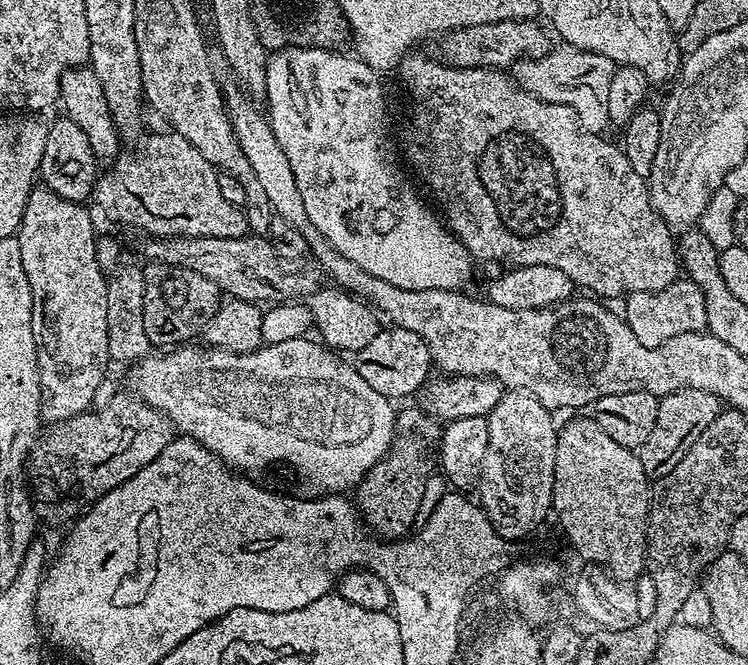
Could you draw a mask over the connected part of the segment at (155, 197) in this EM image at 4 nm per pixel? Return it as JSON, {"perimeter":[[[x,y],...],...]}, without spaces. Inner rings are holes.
{"perimeter":[[[171,130],[145,135],[144,145],[133,152],[121,151],[111,161],[109,172],[101,171],[94,189],[94,201],[112,220],[144,230],[145,235],[209,236],[238,238],[249,231],[247,218],[237,205],[222,198],[216,167],[186,138]]]}

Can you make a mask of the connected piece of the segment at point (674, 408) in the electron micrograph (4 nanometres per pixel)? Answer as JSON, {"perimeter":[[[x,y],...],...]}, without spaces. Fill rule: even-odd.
{"perimeter":[[[679,388],[670,394],[659,397],[660,405],[658,406],[658,418],[654,421],[654,430],[650,430],[650,438],[646,438],[644,447],[639,449],[638,455],[642,462],[642,470],[653,480],[658,481],[698,442],[698,434],[718,418],[722,410],[722,402],[714,394],[706,390],[694,390],[693,388]]]}

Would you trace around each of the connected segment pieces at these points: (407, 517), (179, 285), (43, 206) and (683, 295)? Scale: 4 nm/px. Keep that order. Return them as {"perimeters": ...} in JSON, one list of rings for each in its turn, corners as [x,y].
{"perimeters":[[[[419,406],[401,407],[397,411],[396,439],[392,442],[392,449],[361,478],[354,489],[357,513],[377,537],[404,538],[413,531],[412,523],[424,504],[424,491],[428,488],[432,464],[434,468],[441,431],[441,425]]],[[[152,262],[143,271],[145,278],[143,321],[146,338],[150,344],[184,346],[195,341],[192,339],[203,333],[220,308],[222,303],[220,289],[214,286],[214,282],[210,282],[210,278],[202,278],[202,274],[194,274],[194,270],[186,270],[182,266]]],[[[43,186],[33,187],[26,210],[22,214],[22,222],[15,235],[18,246],[20,247],[20,257],[22,258],[22,270],[26,270],[26,278],[30,282],[30,294],[32,295],[32,333],[36,343],[36,353],[38,354],[38,370],[40,371],[40,391],[42,393],[42,403],[40,405],[40,414],[45,421],[59,422],[69,420],[78,414],[89,411],[93,407],[92,399],[96,396],[96,391],[100,388],[100,383],[104,380],[104,371],[110,366],[110,359],[107,350],[107,324],[106,324],[106,302],[108,292],[109,277],[106,272],[100,268],[96,260],[96,242],[98,231],[92,225],[92,216],[84,209],[83,203],[66,198],[58,198],[50,189]]],[[[678,278],[657,292],[630,292],[623,304],[622,319],[630,326],[634,338],[647,348],[657,348],[678,334],[702,332],[708,327],[706,298],[702,298],[702,290],[698,290],[696,283],[687,278]]]]}

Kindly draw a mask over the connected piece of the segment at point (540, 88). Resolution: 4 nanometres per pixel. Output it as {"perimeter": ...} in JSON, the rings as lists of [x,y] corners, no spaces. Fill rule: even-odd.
{"perimeter":[[[556,46],[545,56],[520,60],[514,66],[514,79],[521,88],[540,100],[570,106],[576,111],[585,132],[603,133],[609,127],[610,82],[614,82],[617,63],[602,54],[571,46]]]}

